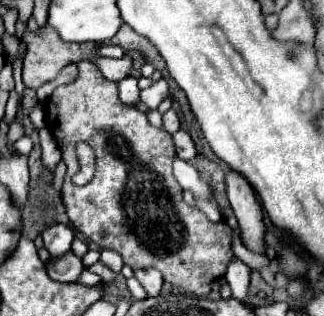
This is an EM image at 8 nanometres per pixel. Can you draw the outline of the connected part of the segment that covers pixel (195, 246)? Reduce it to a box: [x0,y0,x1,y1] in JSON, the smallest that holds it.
[23,26,233,296]

